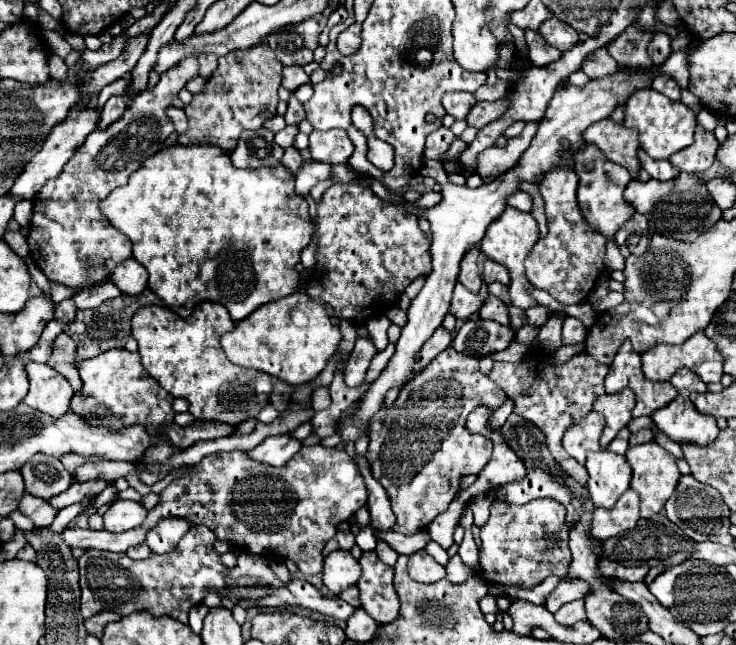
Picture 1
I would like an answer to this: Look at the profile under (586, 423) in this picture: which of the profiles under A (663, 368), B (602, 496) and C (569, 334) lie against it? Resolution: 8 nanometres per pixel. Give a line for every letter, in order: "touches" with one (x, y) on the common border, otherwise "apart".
A: apart
B: touches (590, 452)
C: apart

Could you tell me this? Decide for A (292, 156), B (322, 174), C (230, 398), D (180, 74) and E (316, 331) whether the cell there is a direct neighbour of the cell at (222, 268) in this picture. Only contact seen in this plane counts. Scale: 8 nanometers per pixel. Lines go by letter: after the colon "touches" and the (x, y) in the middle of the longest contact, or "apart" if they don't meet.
A: touches (287, 170)
B: touches (296, 190)
C: touches (198, 304)
D: touches (117, 188)
E: touches (265, 304)

